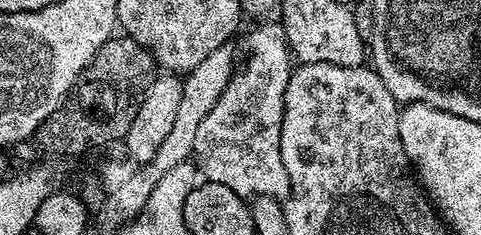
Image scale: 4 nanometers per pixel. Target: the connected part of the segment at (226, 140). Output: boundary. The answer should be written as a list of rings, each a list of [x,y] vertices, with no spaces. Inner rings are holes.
[[[262,26],[259,32],[254,32],[250,36],[250,57],[246,60],[246,65],[239,67],[235,71],[234,76],[228,82],[228,86],[220,94],[220,98],[212,110],[208,110],[208,114],[204,118],[204,122],[200,122],[200,126],[196,126],[196,142],[194,143],[193,163],[198,163],[198,168],[203,172],[203,177],[212,182],[220,182],[224,186],[228,186],[228,190],[236,190],[236,194],[240,194],[243,198],[253,198],[255,196],[272,196],[275,198],[285,198],[290,195],[290,183],[288,182],[288,172],[284,170],[284,162],[280,158],[280,126],[284,118],[284,90],[288,90],[288,78],[292,71],[292,53],[287,45],[285,35],[277,27]]]

